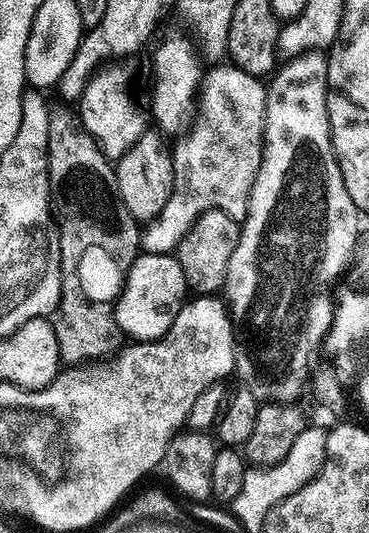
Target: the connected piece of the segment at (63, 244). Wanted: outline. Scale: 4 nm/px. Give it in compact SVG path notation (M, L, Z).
M72 231L72 235L68 233L66 241L59 241L59 243L60 249L66 249L66 255L60 255L60 257L66 257L66 259L60 259L60 261L66 261L66 263L60 263L60 265L68 265L68 267L60 267L60 303L58 306L60 321L58 319L52 321L58 343L62 343L60 355L66 355L66 359L83 359L85 363L88 363L88 355L99 355L101 359L106 359L106 351L110 351L114 355L114 347L122 347L120 324L116 322L116 319L110 319L114 307L106 307L106 303L90 303L90 301L80 303L78 301L78 299L84 299L84 295L82 295L80 281L76 277L76 267L74 267L76 265L76 255L82 251L82 247L76 245L76 231Z

